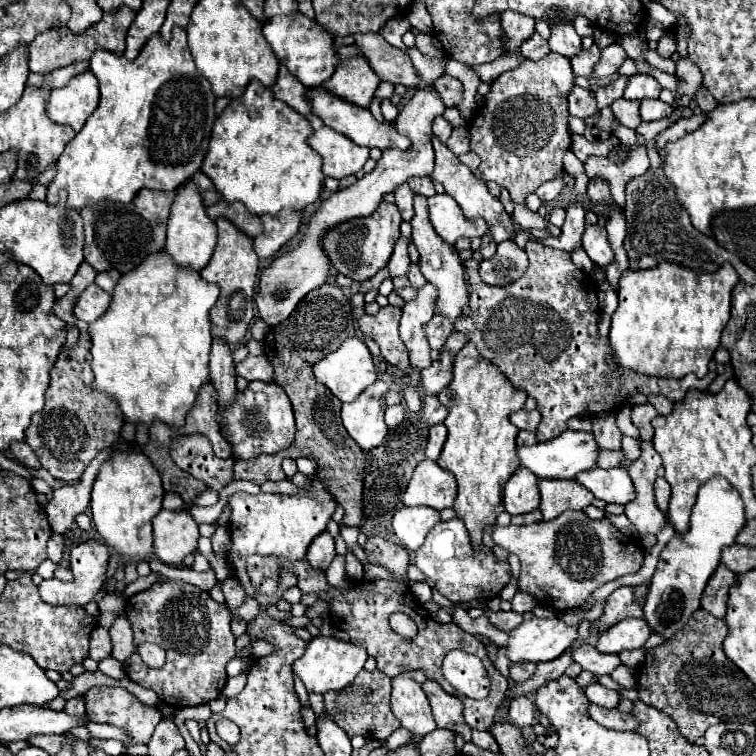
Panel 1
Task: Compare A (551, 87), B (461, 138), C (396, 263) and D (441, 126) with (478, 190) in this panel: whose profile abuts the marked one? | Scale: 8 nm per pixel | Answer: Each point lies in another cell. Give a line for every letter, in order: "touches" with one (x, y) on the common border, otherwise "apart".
A: touches (479, 178)
B: touches (451, 149)
C: apart
D: touches (438, 139)

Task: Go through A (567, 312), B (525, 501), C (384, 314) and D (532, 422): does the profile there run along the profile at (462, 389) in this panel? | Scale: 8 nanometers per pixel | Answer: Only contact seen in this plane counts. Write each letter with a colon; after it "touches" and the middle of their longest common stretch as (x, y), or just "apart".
A: touches (499, 369)
B: touches (505, 485)
C: apart
D: touches (511, 421)

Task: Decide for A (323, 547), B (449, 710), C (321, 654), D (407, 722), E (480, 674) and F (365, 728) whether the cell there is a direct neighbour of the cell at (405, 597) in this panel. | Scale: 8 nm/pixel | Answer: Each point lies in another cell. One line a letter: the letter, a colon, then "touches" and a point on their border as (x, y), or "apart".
A: touches (313, 566)
B: touches (462, 713)
C: touches (361, 646)
D: touches (401, 672)
E: touches (483, 666)
F: touches (383, 673)

